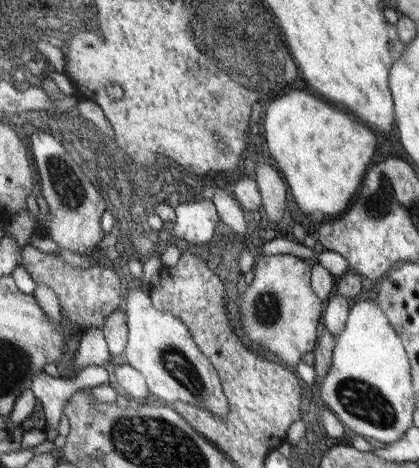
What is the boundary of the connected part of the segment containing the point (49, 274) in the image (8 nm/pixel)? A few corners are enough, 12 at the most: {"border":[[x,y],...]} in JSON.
{"border":[[30,243],[21,266],[79,332],[122,308],[125,281]]}

